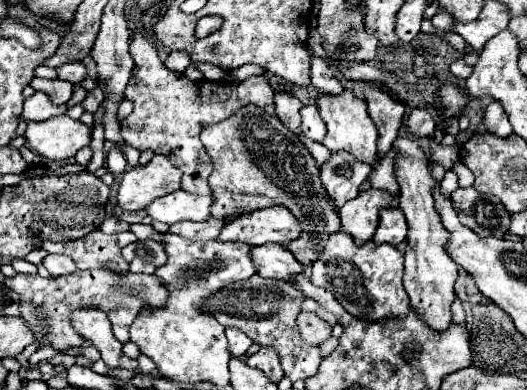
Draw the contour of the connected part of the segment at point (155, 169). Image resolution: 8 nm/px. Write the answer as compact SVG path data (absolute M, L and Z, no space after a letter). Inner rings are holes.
M154 155L144 167L134 167L122 175L118 187L118 205L126 211L140 211L156 197L168 195L180 187L182 171L166 155Z

